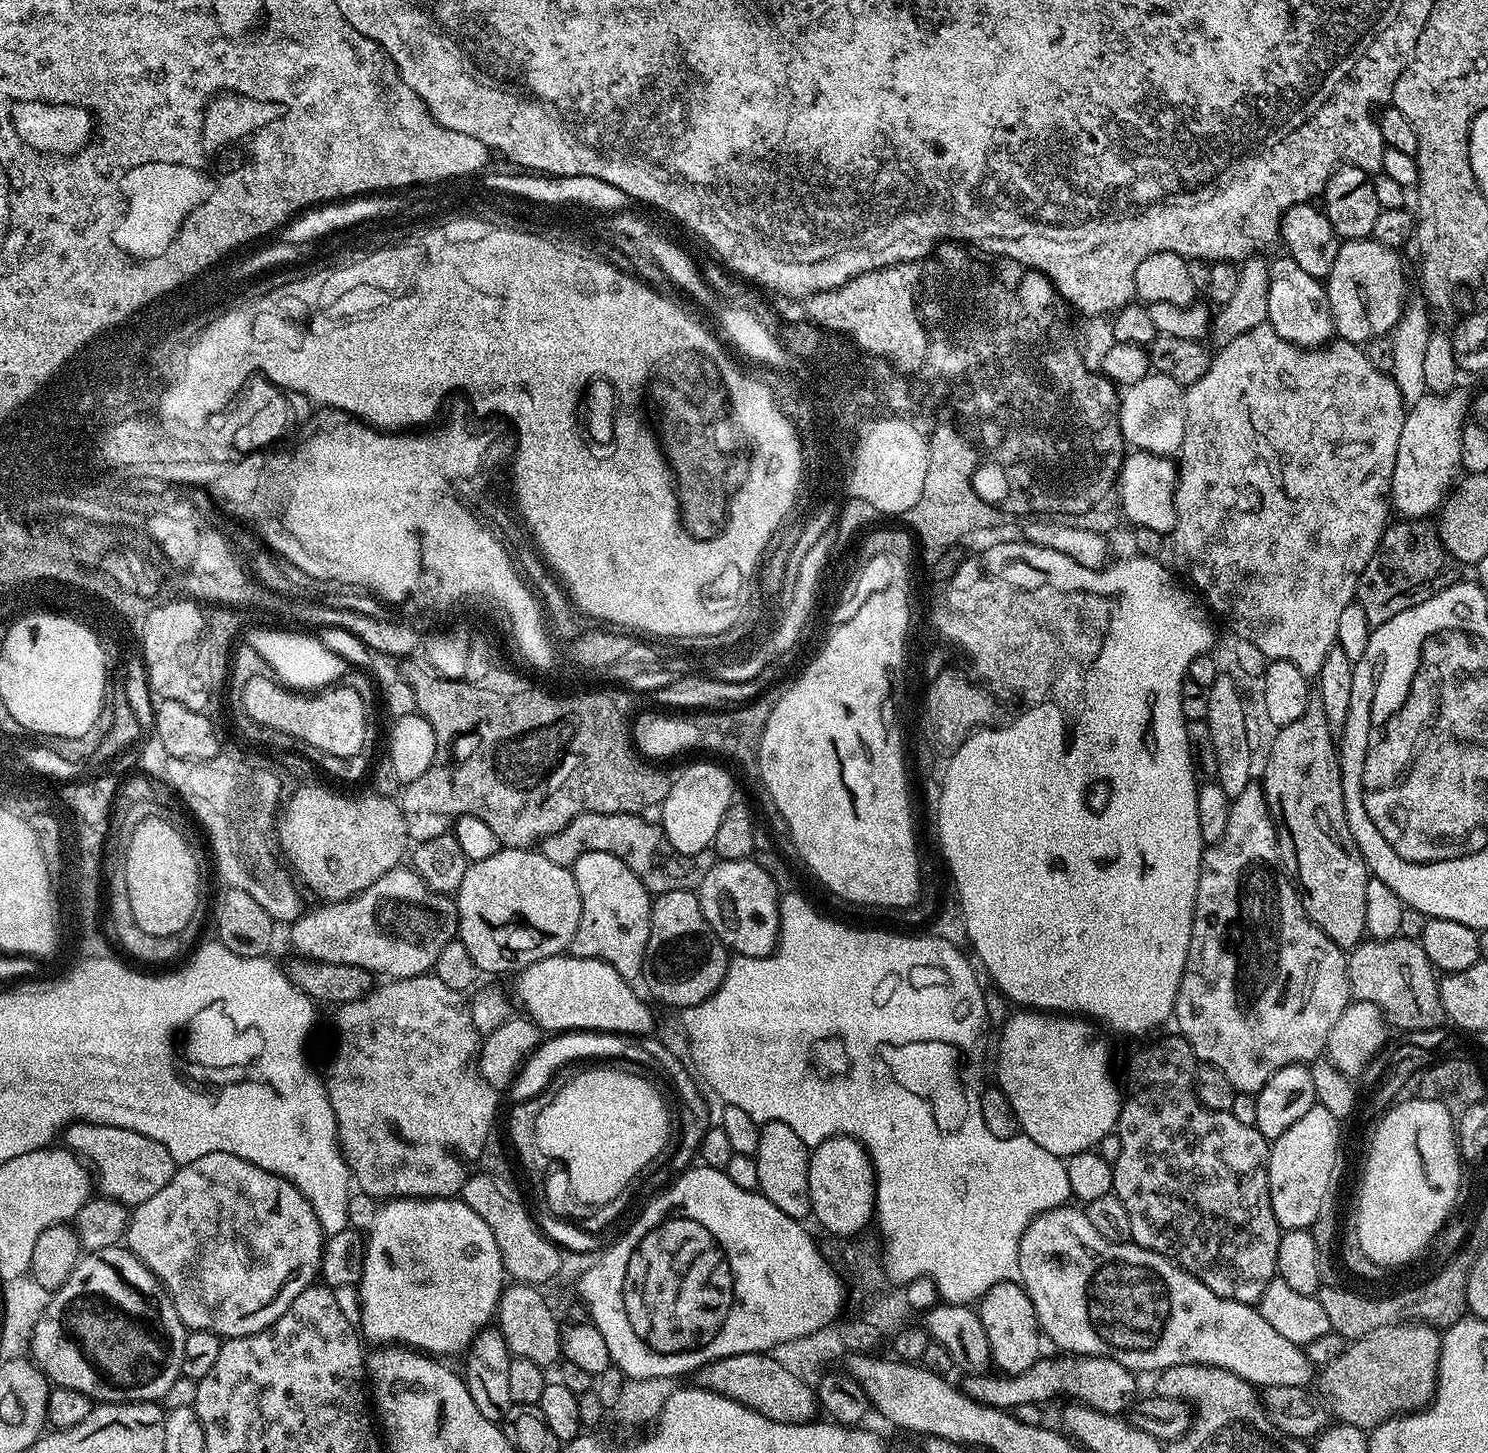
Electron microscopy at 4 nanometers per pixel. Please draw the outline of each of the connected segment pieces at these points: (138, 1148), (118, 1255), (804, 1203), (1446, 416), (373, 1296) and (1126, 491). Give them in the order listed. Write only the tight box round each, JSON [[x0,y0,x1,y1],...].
[[62,1124,178,1206],[30,1246,189,1404],[755,1122,812,1222],[1390,390,1470,520],[358,1198,506,1358],[1118,450,1178,534]]

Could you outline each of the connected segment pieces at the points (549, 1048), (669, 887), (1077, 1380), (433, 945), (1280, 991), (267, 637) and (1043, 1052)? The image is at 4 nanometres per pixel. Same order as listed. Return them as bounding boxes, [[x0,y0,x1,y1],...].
[[508,1029,638,1102],[538,812,718,896],[962,1354,1137,1416],[291,866,458,980],[1174,782,1350,1094],[247,626,350,694],[995,1010,1122,1158]]

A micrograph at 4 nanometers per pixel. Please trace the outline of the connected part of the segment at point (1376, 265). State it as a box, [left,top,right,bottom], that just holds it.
[1326,238,1410,346]

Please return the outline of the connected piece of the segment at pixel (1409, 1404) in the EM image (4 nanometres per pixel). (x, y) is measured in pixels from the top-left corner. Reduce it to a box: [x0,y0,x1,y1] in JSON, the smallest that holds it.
[1314,1322,1440,1430]

